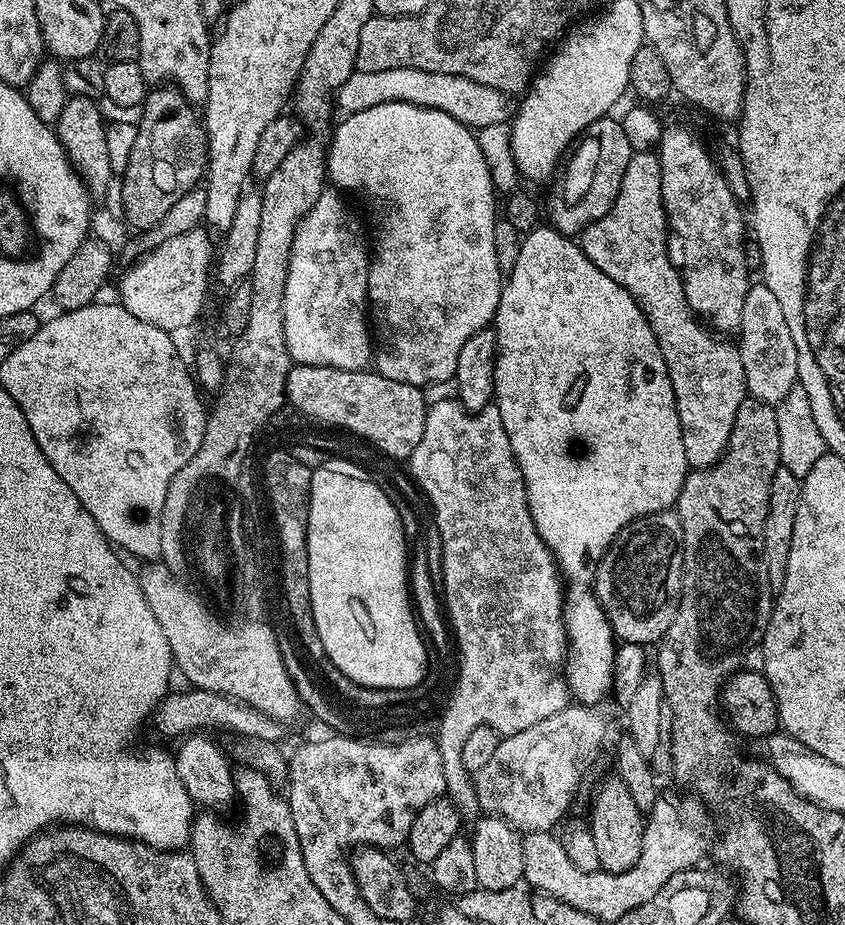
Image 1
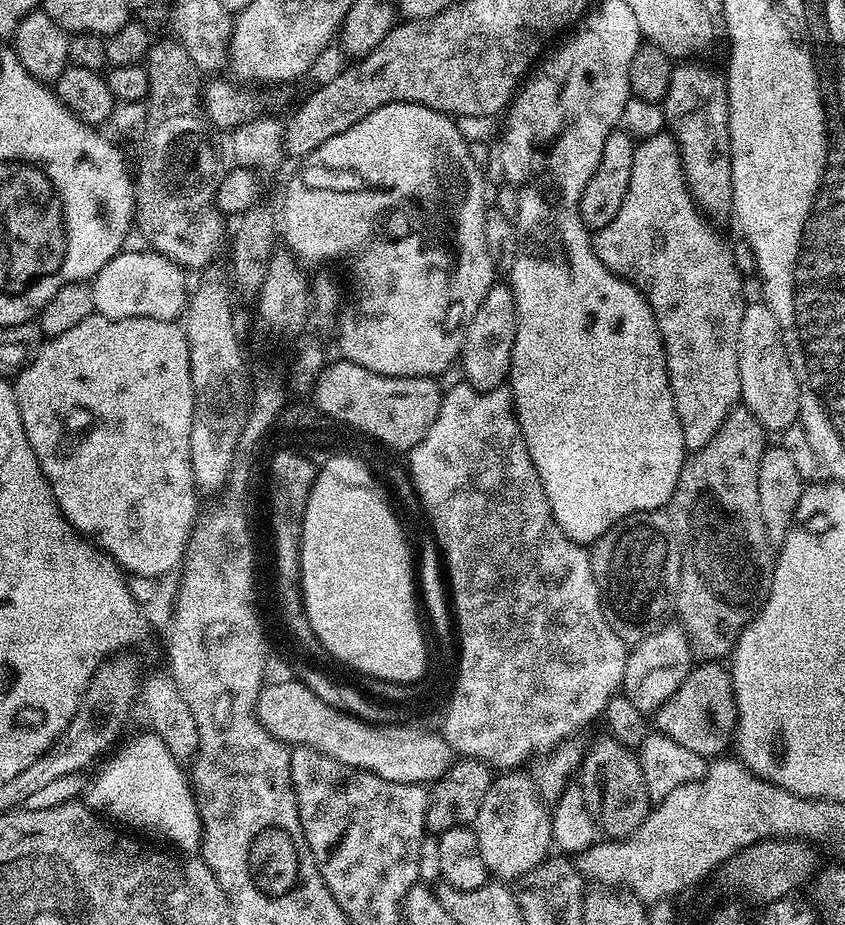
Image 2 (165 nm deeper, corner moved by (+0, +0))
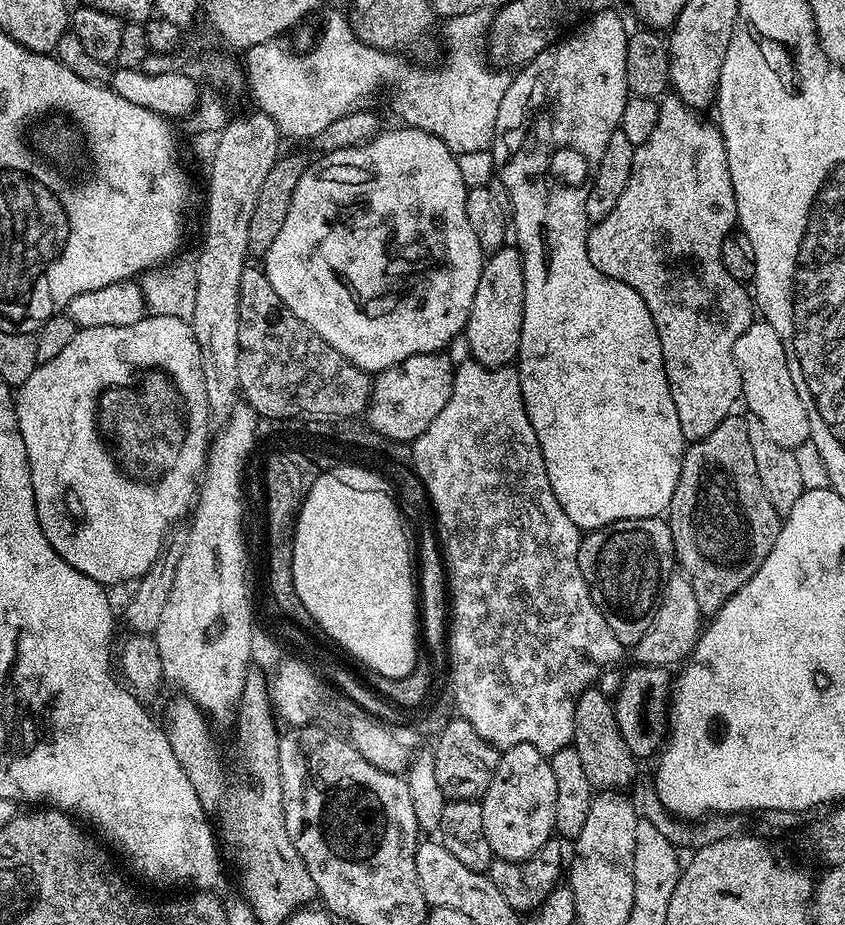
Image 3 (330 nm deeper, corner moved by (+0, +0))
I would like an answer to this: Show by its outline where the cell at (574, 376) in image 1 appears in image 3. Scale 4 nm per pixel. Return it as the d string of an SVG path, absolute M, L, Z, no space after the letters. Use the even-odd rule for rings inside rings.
M596 12L577 32L570 33L564 41L561 39L555 46L542 49L529 64L523 65L509 79L508 89L502 98L502 106L498 106L496 137L492 139L490 149L492 164L496 167L496 176L504 187L501 189L512 203L510 224L514 229L514 244L520 250L524 267L524 317L518 357L522 398L526 406L526 414L530 418L530 426L534 426L534 434L540 443L542 458L546 462L546 474L554 490L554 498L558 498L562 510L566 510L566 518L570 518L570 522L574 522L574 526L578 526L581 530L595 530L605 528L607 524L619 520L637 520L667 513L668 503L674 494L674 486L678 482L686 447L682 426L678 426L678 410L674 406L674 398L670 394L670 382L666 378L666 370L662 362L662 342L658 338L654 318L650 310L646 310L646 302L642 302L639 294L630 286L626 286L626 282L602 274L602 270L598 270L594 262L590 262L590 254L586 250L586 238L590 227L586 214L586 198L590 194L592 175L596 173L598 162L602 162L602 153L606 150L606 142L610 142L610 134L614 134L619 129L622 110L626 110L626 102L630 98L626 82L626 46L629 35L630 28L624 25L624 20L618 13Z

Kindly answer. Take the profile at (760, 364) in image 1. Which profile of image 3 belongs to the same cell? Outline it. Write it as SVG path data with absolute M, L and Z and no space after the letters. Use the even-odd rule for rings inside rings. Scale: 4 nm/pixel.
M763 318L753 319L752 324L738 334L738 342L734 342L734 358L742 378L743 403L748 403L747 411L762 422L772 441L793 450L809 443L810 418L806 414L806 406L802 406L802 398L798 398L794 378L790 378L790 366L786 362L782 338L778 338L778 330Z

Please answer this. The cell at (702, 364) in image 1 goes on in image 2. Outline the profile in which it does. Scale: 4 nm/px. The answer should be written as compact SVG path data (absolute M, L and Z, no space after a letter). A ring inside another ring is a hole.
M665 130L636 144L634 167L630 169L630 186L626 186L626 198L622 198L622 207L618 209L618 214L614 214L614 222L610 222L610 226L595 229L592 236L592 249L596 251L598 258L615 276L621 276L623 280L634 285L644 295L646 302L652 308L654 318L658 322L660 337L664 343L666 370L670 378L670 390L674 394L674 406L678 410L678 422L682 426L684 446L689 453L702 450L702 446L706 446L706 442L710 442L710 438L714 438L714 434L718 434L718 426L722 426L722 422L726 422L726 414L730 414L730 410L741 403L740 379L738 378L738 342L740 341L742 314L746 303L746 297L743 296L745 281L733 264L732 248L729 241L724 241L716 233L715 227L717 228L717 225L701 212L699 206L696 205L695 198L690 194L682 170L682 158L676 145L676 139L672 137L671 132Z

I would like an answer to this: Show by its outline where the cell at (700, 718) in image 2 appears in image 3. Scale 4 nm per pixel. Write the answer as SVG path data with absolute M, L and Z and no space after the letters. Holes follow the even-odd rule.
M635 666L623 673L621 689L614 697L612 709L622 730L626 746L630 746L633 756L655 757L665 739L666 729L670 724L670 693L674 687L674 676L667 667Z

